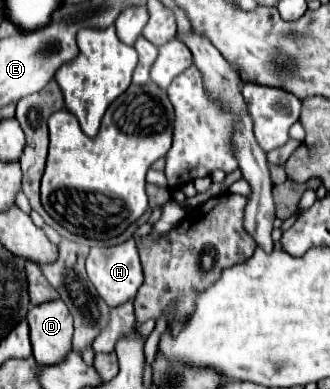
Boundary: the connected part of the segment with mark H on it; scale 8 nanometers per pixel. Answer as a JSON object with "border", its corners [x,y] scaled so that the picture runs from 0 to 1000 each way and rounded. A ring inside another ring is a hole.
{"border":[[[388,614],[382,625],[364,625],[352,635],[279,635],[279,645],[261,666],[261,697],[267,697],[267,717],[279,722],[297,758],[321,774],[327,789],[358,789],[358,784],[406,769],[424,733],[436,728],[430,681],[424,681],[424,661],[418,661],[406,614]]]}

